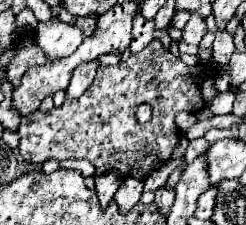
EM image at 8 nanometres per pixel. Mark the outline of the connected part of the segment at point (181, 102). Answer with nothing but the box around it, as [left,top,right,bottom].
[18,39,218,179]

